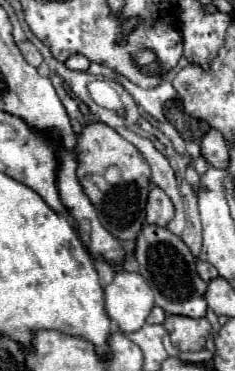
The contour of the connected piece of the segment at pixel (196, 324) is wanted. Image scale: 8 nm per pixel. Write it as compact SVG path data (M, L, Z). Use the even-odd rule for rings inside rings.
M167 316L163 326L171 334L171 340L179 350L203 350L205 340L211 332L207 318L195 320L187 316Z

